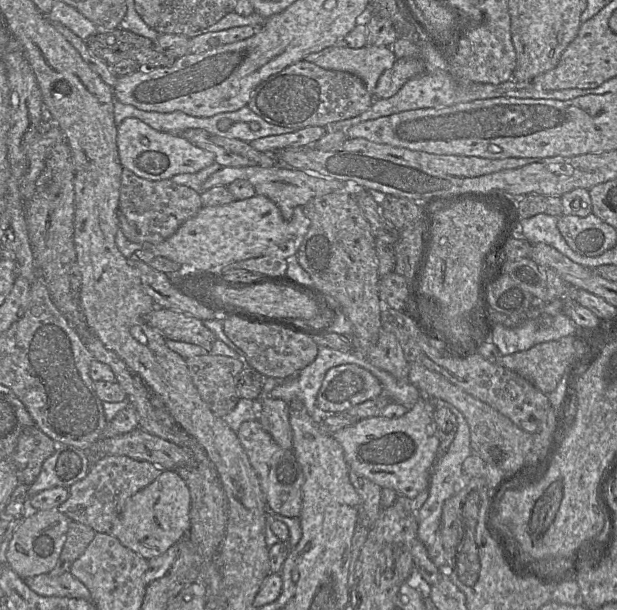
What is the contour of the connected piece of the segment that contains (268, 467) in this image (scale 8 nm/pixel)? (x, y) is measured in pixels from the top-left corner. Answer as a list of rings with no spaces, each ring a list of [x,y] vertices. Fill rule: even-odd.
[[[258,419],[243,422],[237,434],[259,478],[270,513],[299,519],[302,509],[302,486],[305,477],[294,451],[281,448]]]

